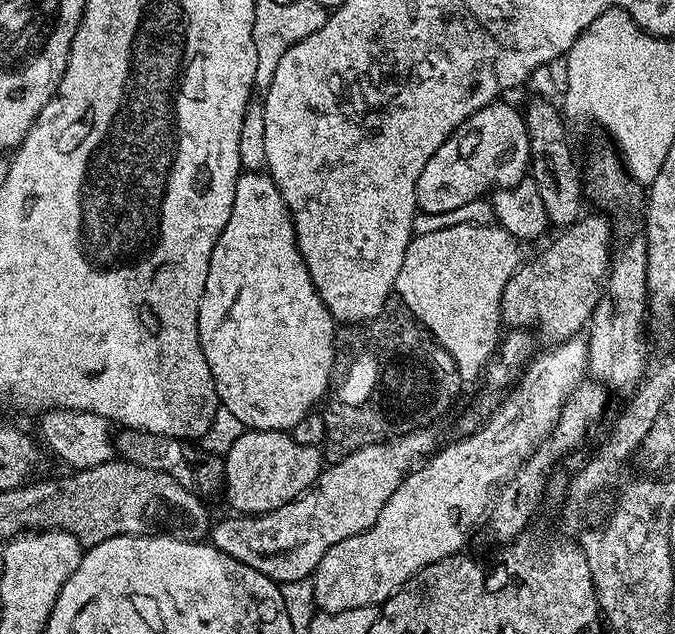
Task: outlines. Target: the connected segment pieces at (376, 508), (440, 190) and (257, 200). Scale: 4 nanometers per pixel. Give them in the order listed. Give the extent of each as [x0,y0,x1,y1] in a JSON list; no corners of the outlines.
[[210,426,437,585],[416,102,530,216],[198,171,338,432]]

